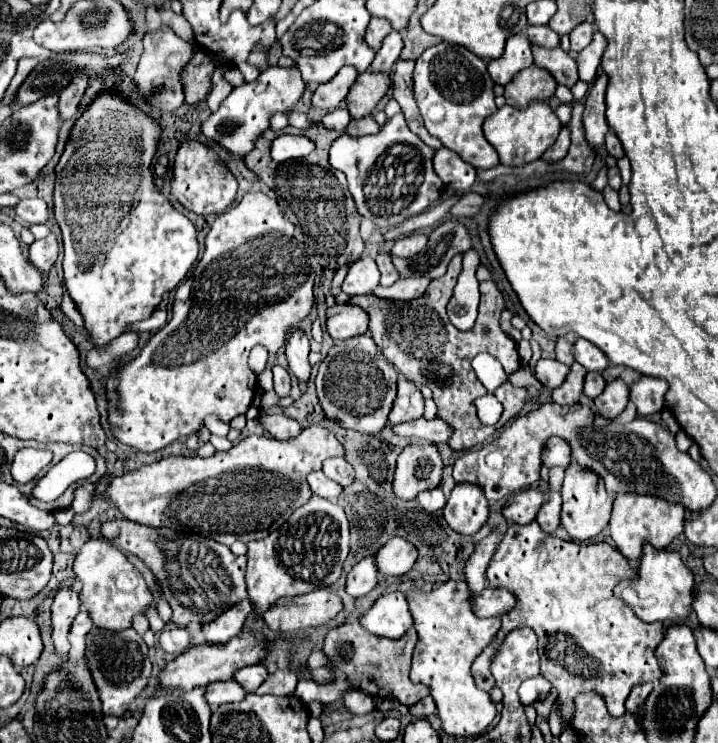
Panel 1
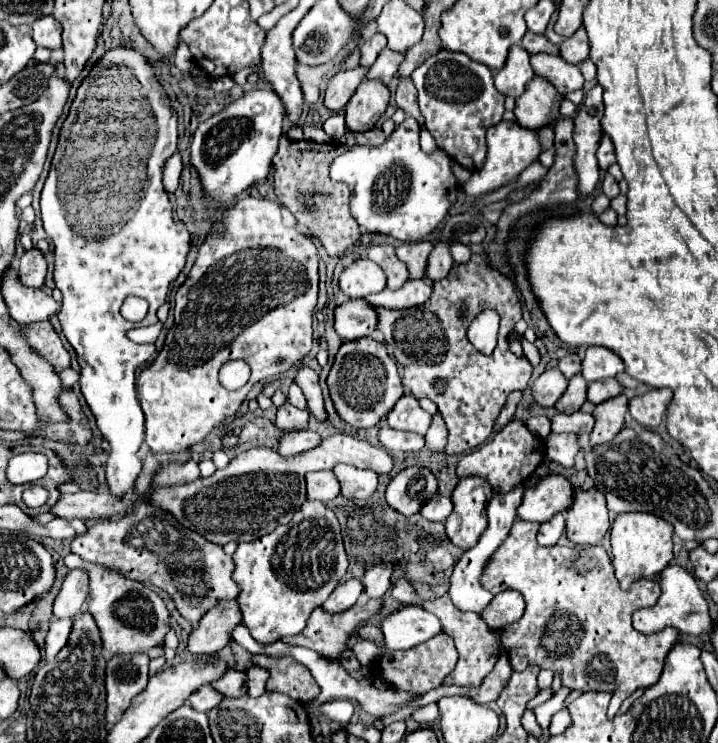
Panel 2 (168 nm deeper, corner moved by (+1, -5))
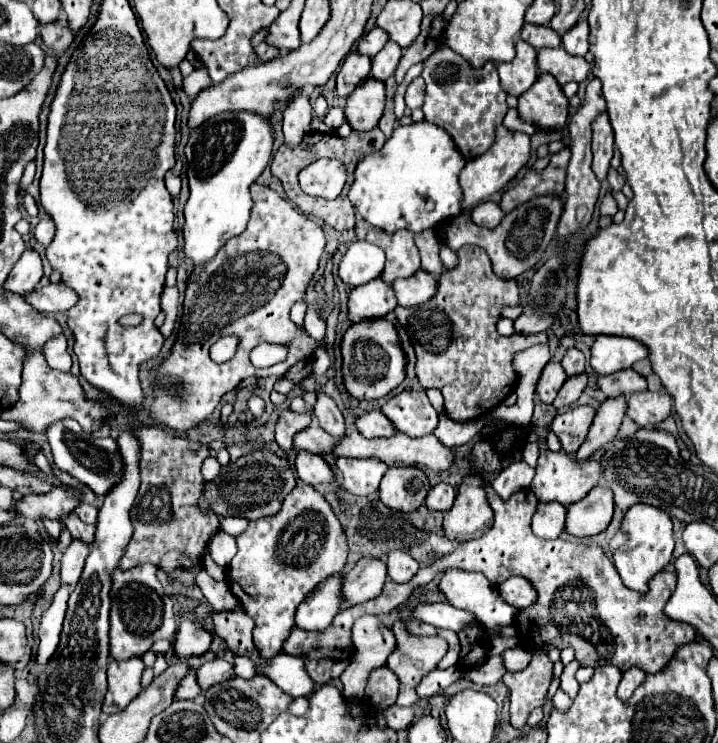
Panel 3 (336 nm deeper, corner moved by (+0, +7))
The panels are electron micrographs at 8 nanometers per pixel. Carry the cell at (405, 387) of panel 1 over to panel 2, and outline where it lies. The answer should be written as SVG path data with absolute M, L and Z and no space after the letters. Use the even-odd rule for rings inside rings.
M403 396L395 408L387 414L387 424L395 430L415 432L425 436L431 426L431 414L425 412L415 396Z

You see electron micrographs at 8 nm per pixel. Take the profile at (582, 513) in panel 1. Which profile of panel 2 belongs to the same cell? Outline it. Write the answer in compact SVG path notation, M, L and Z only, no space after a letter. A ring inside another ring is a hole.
M597 488L575 490L575 500L567 510L567 538L573 544L597 544L609 530L609 510L605 496Z

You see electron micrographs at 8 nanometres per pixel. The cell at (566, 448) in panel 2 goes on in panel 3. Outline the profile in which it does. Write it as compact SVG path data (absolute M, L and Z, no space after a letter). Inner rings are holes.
M578 406L578 408L570 408L562 414L558 414L554 418L554 422L550 424L550 430L558 436L558 440L562 442L562 450L566 454L576 454L580 444L584 442L588 428L594 420L594 408L588 406Z

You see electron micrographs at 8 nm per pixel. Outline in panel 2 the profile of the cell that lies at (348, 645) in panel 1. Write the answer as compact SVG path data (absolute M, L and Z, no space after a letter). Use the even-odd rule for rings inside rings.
M373 624L361 626L359 636L365 640L371 640L381 647L383 653L377 664L377 676L387 684L395 684L395 688L407 688L411 692L425 694L425 692L441 686L443 680L451 674L451 670L457 664L457 648L455 648L451 636L447 636L445 633L437 635L415 648L403 650L403 652L389 652L383 644L381 629Z

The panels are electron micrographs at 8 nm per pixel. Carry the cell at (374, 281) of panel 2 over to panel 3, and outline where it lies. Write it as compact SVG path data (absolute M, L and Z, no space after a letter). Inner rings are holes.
M354 242L346 250L342 262L340 262L340 278L348 286L362 286L374 278L380 278L380 272L384 270L386 256L378 246L372 246L370 242Z

